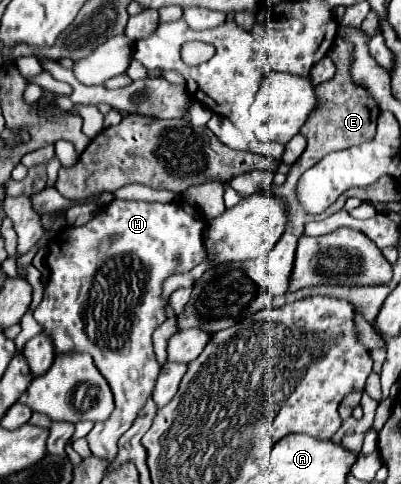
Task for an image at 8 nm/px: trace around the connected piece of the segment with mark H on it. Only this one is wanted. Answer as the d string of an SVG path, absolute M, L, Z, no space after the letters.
M115 199L109 205L103 205L101 211L81 227L61 229L47 245L47 265L49 265L49 283L45 295L33 317L41 323L43 333L53 341L55 353L89 353L107 379L113 395L115 409L109 419L95 423L89 431L87 441L95 457L109 463L117 457L119 437L131 427L137 419L137 413L143 409L143 403L151 397L161 365L155 361L151 335L165 317L167 299L161 297L163 281L173 273L191 271L203 261L203 229L207 221L201 213L185 201L171 203L147 203L147 201L127 201Z

